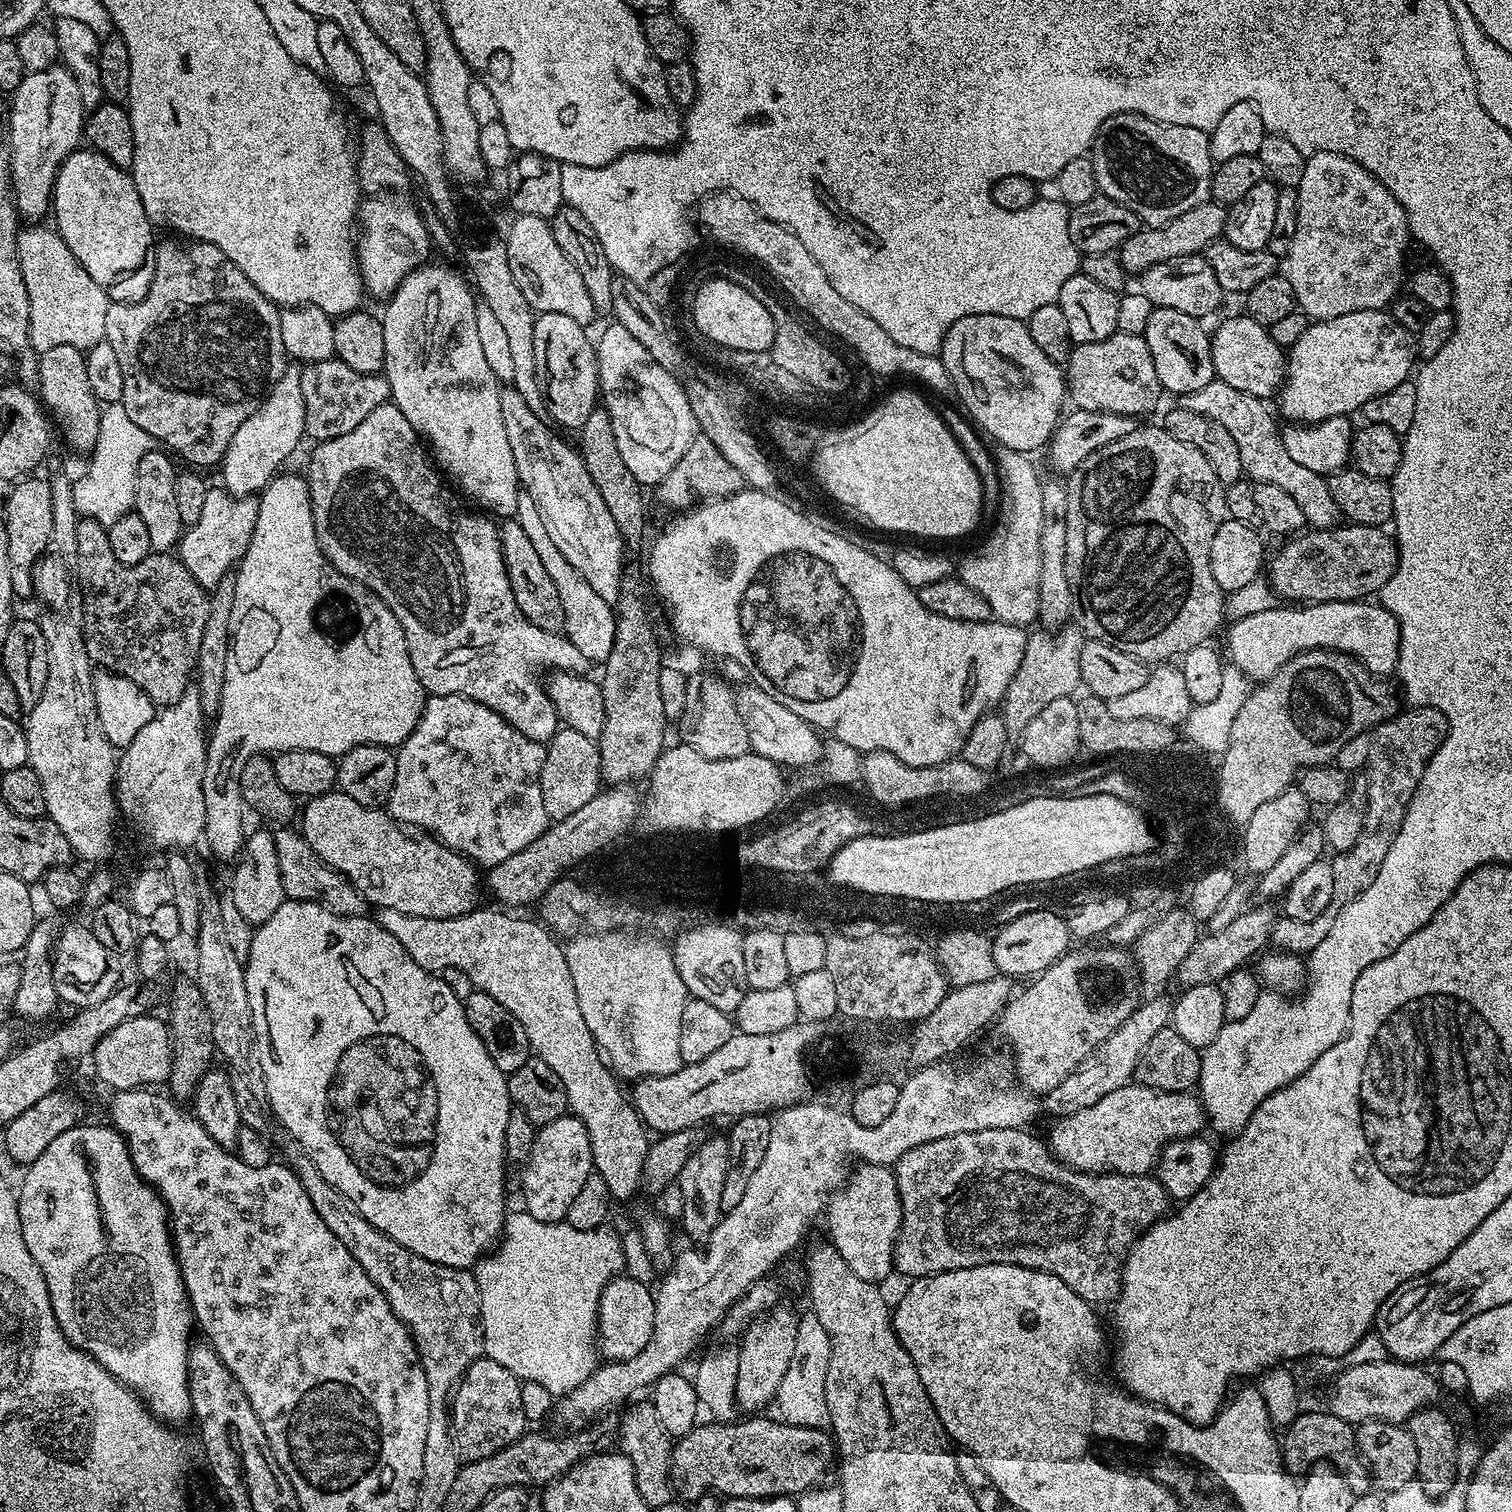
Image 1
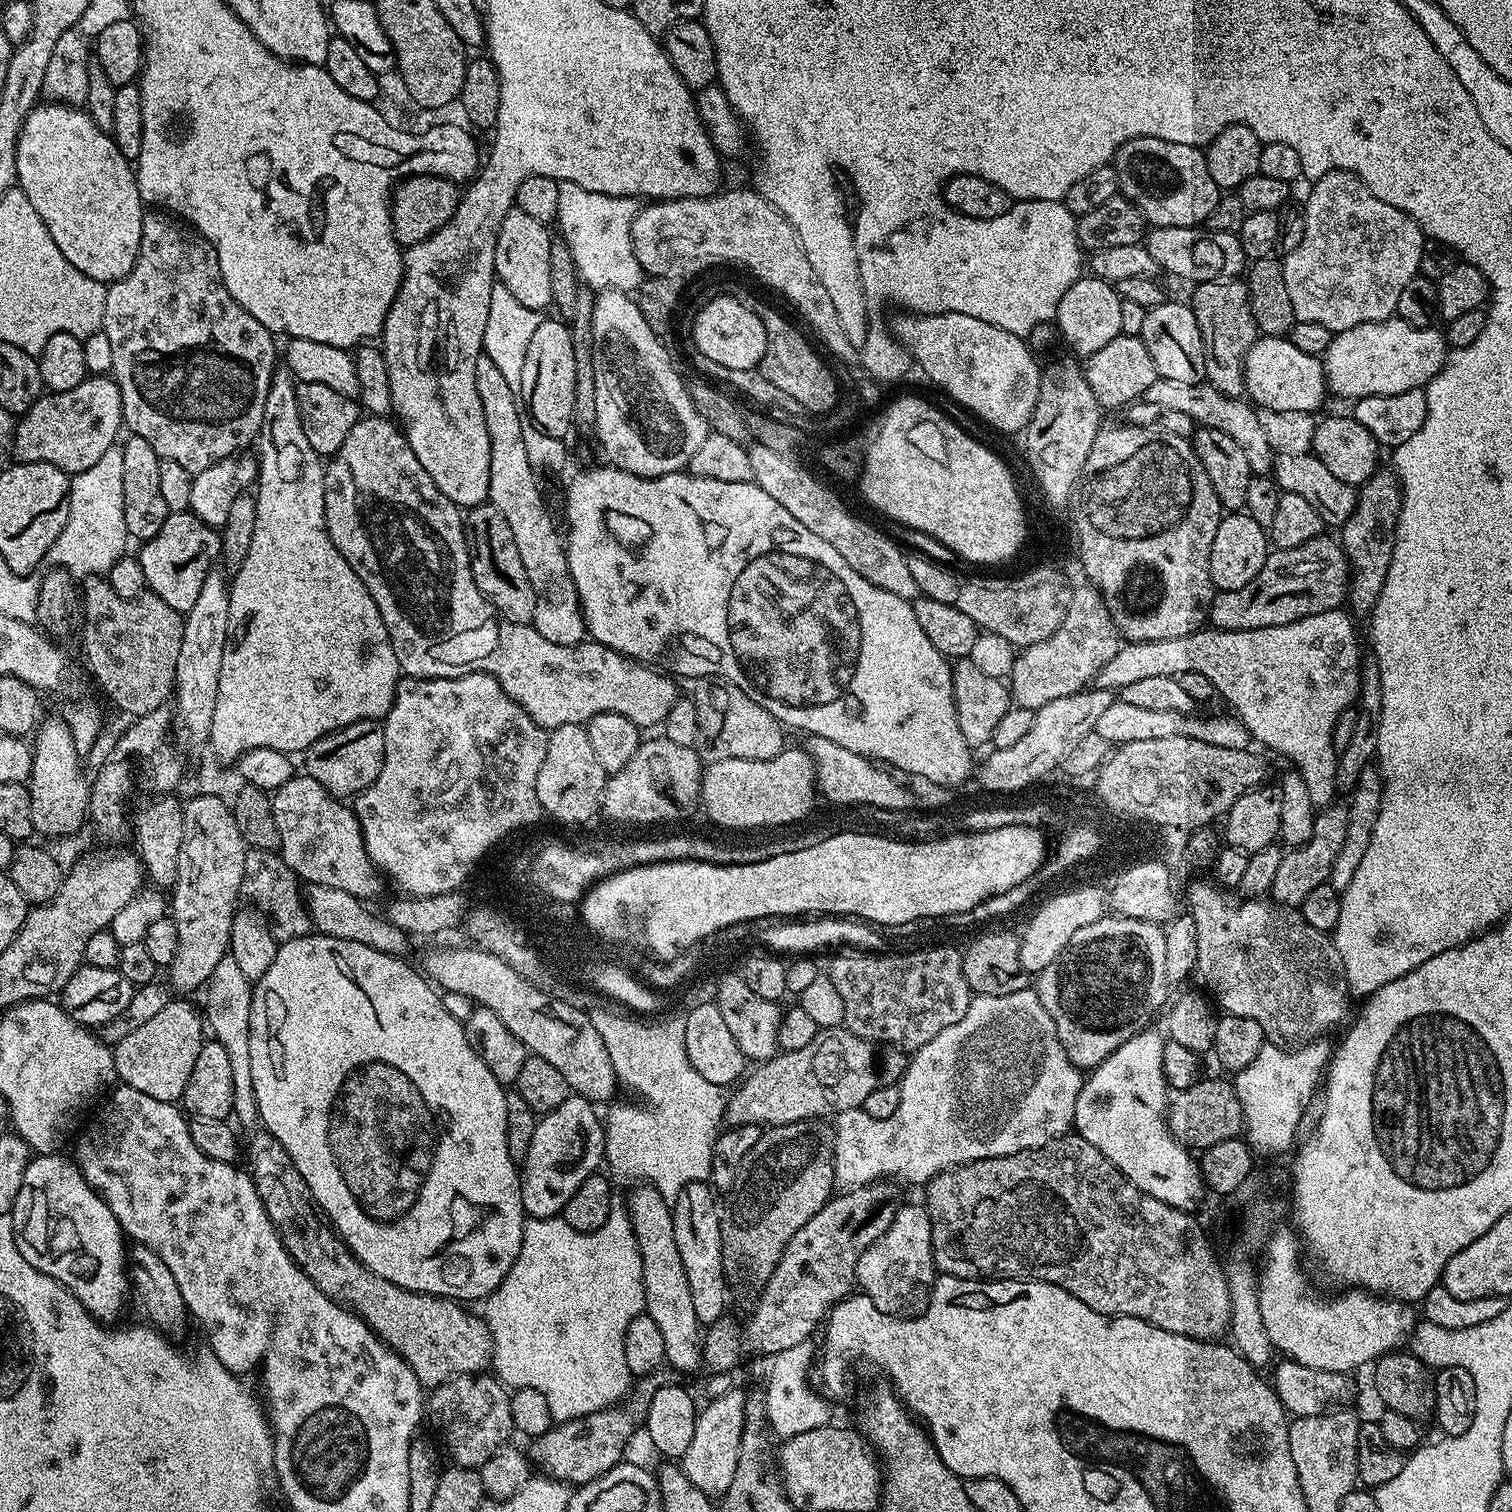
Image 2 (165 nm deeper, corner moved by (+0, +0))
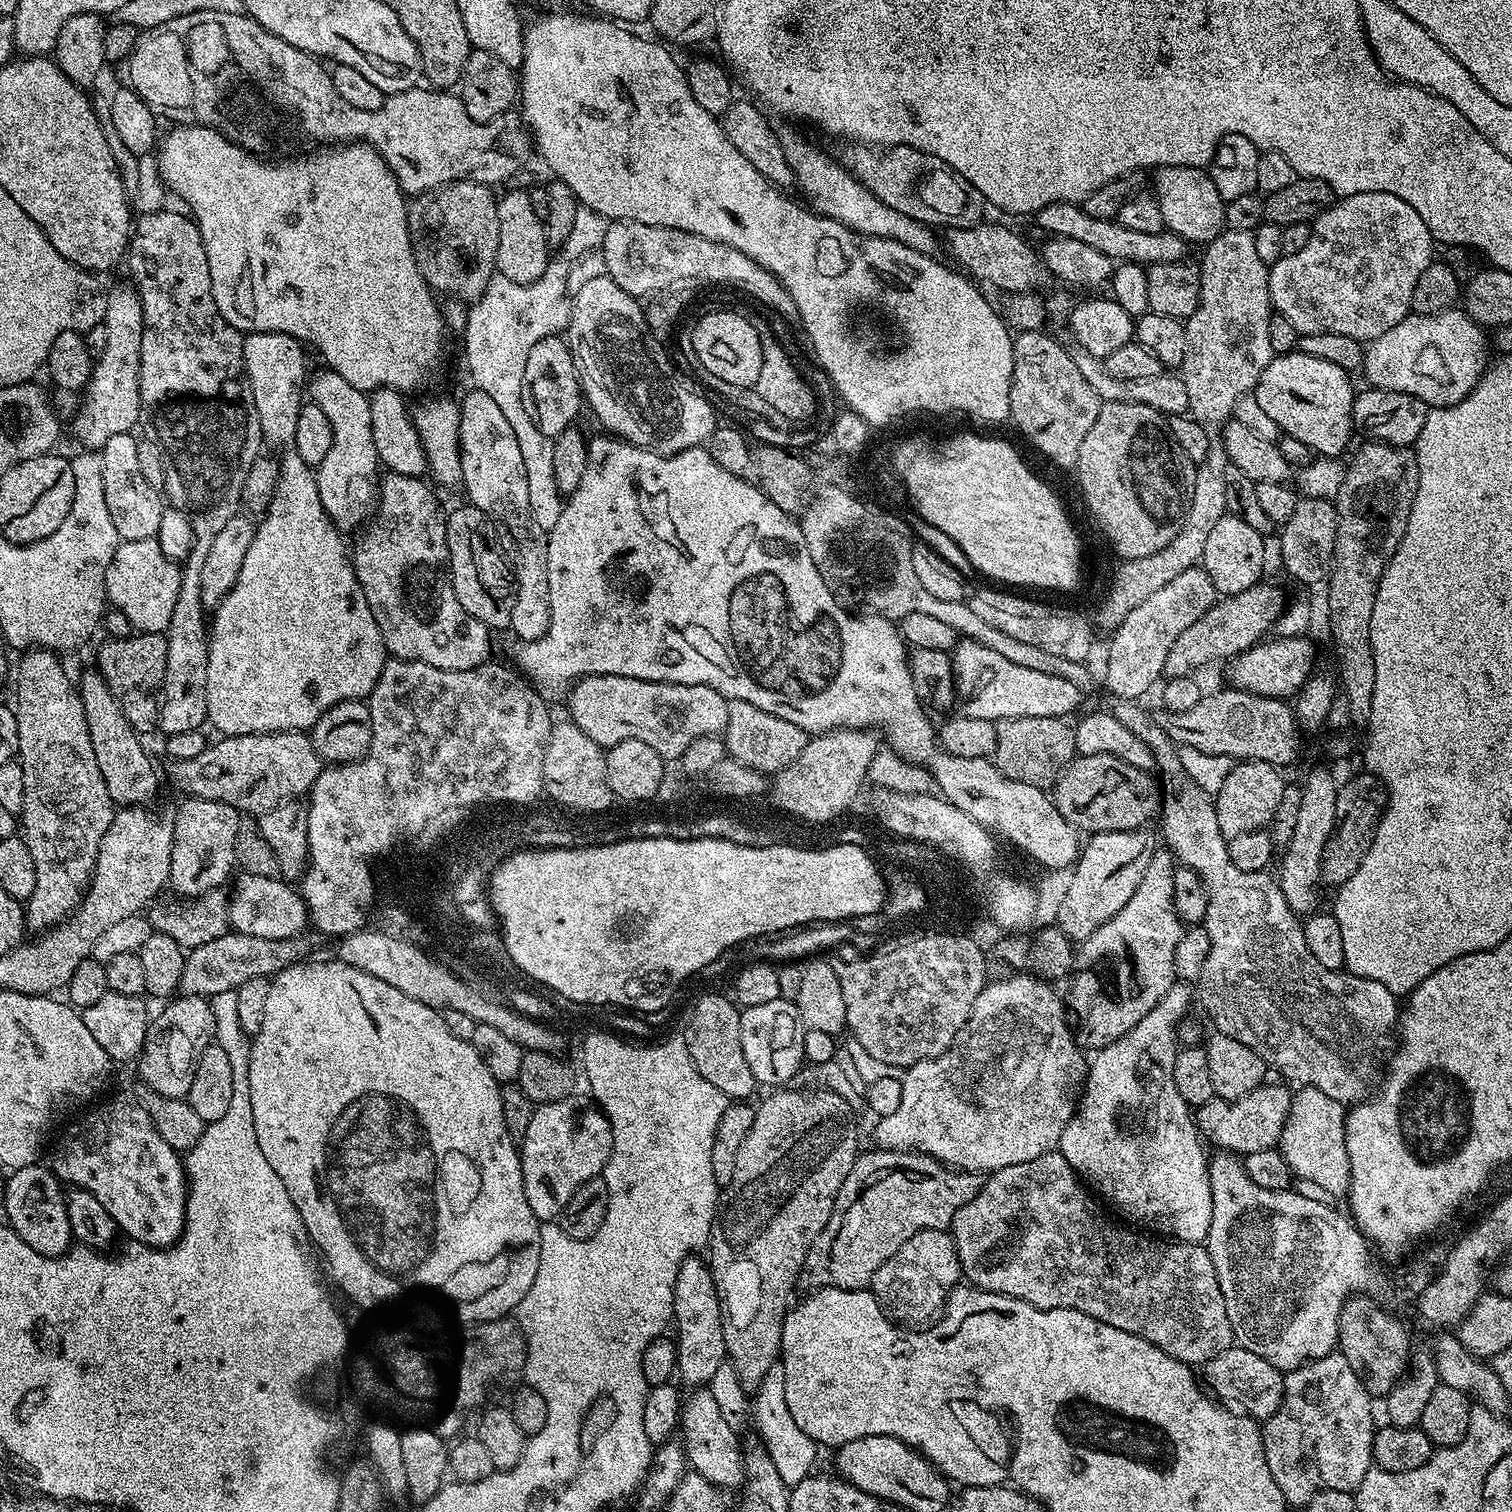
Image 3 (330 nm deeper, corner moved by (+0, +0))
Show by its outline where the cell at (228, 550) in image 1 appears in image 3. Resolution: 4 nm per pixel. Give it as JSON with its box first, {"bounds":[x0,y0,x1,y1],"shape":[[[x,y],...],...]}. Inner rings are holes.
{"bounds":[104,539,181,633],"shape":[[[156,539],[123,541],[116,547],[114,558],[106,570],[104,594],[107,603],[115,611],[126,614],[136,632],[167,633],[170,618],[174,614],[174,602],[178,598],[181,571],[177,561],[162,554]]]}

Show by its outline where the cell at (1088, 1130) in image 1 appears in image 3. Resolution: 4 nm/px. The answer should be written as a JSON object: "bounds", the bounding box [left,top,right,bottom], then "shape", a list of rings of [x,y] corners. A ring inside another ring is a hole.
{"bounds":[1194,1083,1293,1157],"shape":[[[1283,1083],[1270,1084],[1255,1088],[1237,1100],[1213,1098],[1199,1105],[1194,1112],[1197,1132],[1213,1149],[1239,1154],[1241,1157],[1254,1154],[1257,1150],[1277,1147],[1283,1124],[1290,1114],[1293,1093],[1284,1089]]]}

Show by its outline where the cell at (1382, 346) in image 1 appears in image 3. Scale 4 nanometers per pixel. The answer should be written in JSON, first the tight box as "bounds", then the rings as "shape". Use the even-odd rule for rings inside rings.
{"bounds":[1362,307,1490,409],"shape":[[[1459,307],[1448,308],[1437,316],[1410,314],[1398,326],[1386,330],[1378,339],[1371,341],[1364,350],[1362,373],[1374,388],[1385,388],[1418,398],[1429,409],[1449,408],[1462,402],[1474,390],[1490,364],[1490,340],[1485,329],[1470,319]]]}

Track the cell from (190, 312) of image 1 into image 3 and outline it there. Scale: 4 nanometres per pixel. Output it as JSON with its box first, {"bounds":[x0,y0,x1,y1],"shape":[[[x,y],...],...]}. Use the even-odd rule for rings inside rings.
{"bounds":[126,206,264,736],"shape":[[[165,206],[159,212],[146,212],[137,215],[134,220],[134,227],[130,237],[128,251],[126,253],[126,265],[131,283],[135,285],[140,294],[142,302],[142,314],[144,315],[144,333],[142,334],[142,362],[140,363],[140,411],[145,417],[152,416],[152,424],[156,427],[154,439],[160,445],[165,463],[165,484],[163,495],[171,507],[180,511],[188,519],[192,527],[192,549],[188,559],[183,561],[180,573],[180,585],[178,586],[178,598],[174,602],[174,614],[170,618],[170,626],[167,630],[168,645],[166,646],[166,674],[164,675],[164,687],[162,689],[162,699],[160,702],[160,718],[158,721],[159,731],[172,736],[175,732],[192,732],[195,728],[200,728],[208,720],[208,703],[206,702],[206,670],[208,669],[208,637],[210,635],[209,625],[206,623],[206,609],[202,602],[202,566],[206,563],[206,554],[210,554],[210,542],[214,542],[215,536],[241,511],[242,486],[245,485],[246,474],[250,471],[250,466],[254,465],[256,456],[261,455],[262,441],[264,435],[260,429],[260,419],[258,410],[254,406],[254,394],[248,385],[248,373],[246,371],[246,361],[243,358],[243,346],[245,333],[238,331],[226,318],[220,316],[218,306],[214,302],[214,290],[210,286],[210,262],[206,258],[206,250],[202,242],[202,234],[198,230],[195,220],[191,215],[183,211],[171,212],[171,207]]]}

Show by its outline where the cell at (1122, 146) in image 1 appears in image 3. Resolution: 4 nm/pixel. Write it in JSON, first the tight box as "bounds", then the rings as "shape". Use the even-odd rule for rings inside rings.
{"bounds":[1154,166,1226,246],"shape":[[[1166,166],[1155,169],[1156,188],[1154,195],[1162,210],[1164,227],[1176,232],[1189,245],[1207,246],[1220,232],[1225,231],[1224,209],[1226,202],[1218,194],[1214,182],[1203,168]]]}

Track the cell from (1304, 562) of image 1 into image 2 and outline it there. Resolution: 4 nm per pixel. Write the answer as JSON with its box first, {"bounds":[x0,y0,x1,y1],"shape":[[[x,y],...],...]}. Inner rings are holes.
{"bounds":[1206,534,1349,630],"shape":[[[1321,534],[1310,542],[1302,542],[1302,546],[1269,551],[1266,562],[1262,562],[1262,570],[1258,570],[1258,574],[1254,574],[1254,578],[1250,578],[1242,590],[1217,591],[1213,595],[1206,620],[1211,627],[1222,630],[1258,630],[1266,626],[1286,626],[1314,614],[1337,611],[1345,603],[1349,579],[1348,559],[1339,539],[1332,537],[1331,540],[1328,534]]]}

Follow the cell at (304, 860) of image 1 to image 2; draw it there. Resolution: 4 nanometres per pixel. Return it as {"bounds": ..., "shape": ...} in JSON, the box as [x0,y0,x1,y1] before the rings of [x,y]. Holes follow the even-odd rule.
{"bounds":[240,847,310,942],"shape":[[[251,847],[245,851],[244,881],[240,887],[243,899],[259,906],[267,913],[272,933],[278,942],[309,935],[310,917],[300,887],[302,887],[301,881],[290,870],[290,866],[286,866],[279,851]]]}

